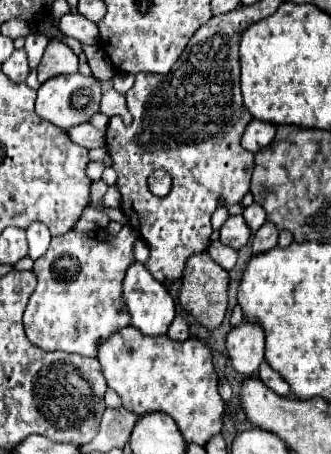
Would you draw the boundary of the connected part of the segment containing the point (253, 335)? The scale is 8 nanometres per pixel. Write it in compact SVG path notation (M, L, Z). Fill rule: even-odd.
M243 318L241 324L231 328L227 334L227 352L237 372L255 374L263 358L265 336L257 322L249 322Z

